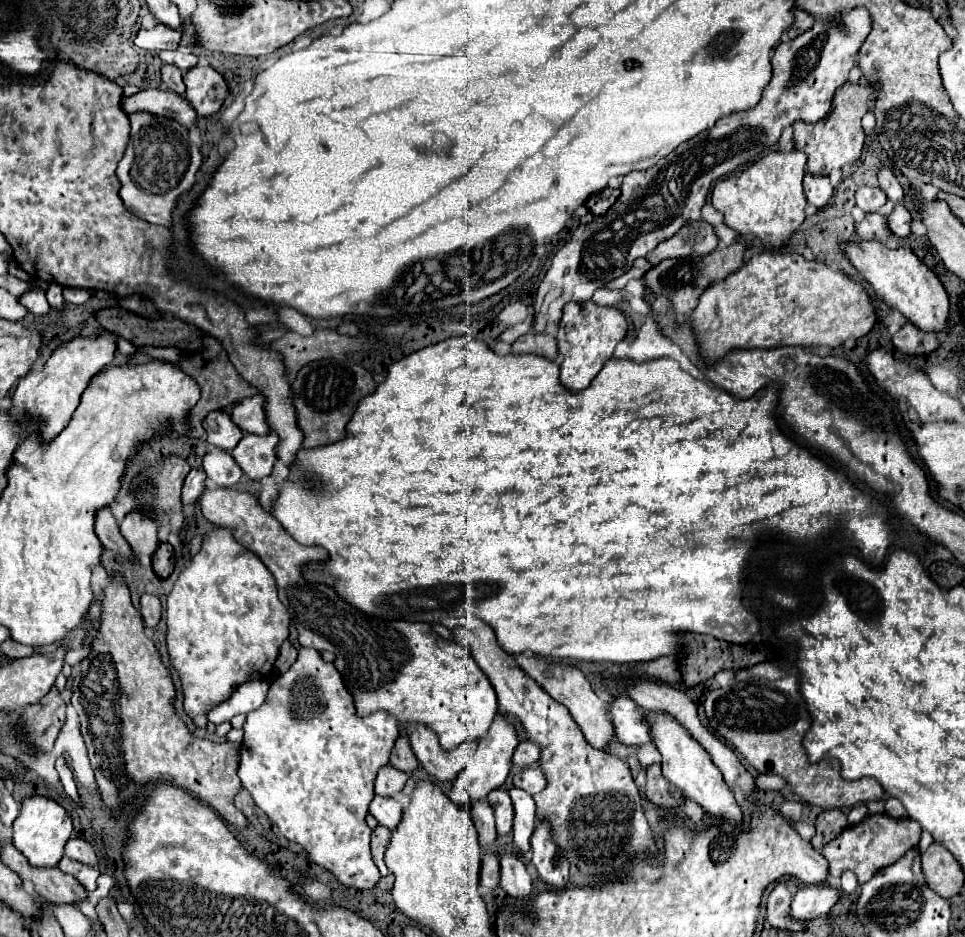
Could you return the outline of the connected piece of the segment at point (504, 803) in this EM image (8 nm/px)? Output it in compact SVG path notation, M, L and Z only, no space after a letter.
M493 790L487 796L487 802L491 804L493 812L495 812L495 826L497 826L497 834L505 836L511 826L513 826L513 804L511 798L505 790Z

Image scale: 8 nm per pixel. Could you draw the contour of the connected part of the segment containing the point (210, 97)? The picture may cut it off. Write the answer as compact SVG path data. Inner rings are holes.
M197 64L195 68L189 68L183 74L183 80L187 86L185 96L199 116L211 116L223 106L229 88L223 76L209 64Z

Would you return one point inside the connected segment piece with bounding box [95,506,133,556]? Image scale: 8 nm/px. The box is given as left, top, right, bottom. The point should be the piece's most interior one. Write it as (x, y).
(106, 528)

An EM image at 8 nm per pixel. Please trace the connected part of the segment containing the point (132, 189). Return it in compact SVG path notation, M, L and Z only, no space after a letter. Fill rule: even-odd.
M133 112L129 114L129 122L131 140L117 168L117 178L121 182L119 196L125 208L137 218L169 226L175 200L195 184L195 172L199 170L203 156L199 146L191 144L189 130L177 120L149 112Z

